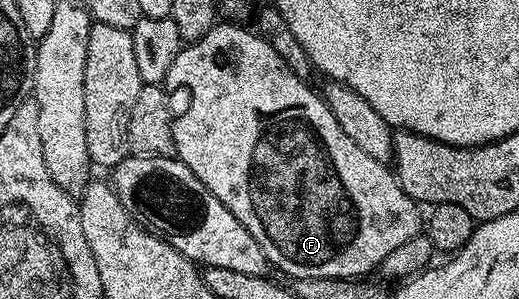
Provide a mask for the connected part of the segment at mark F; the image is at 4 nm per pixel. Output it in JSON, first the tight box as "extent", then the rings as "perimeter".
{"extent":[168,23,421,279],"perimeter":[[[217,23],[210,31],[206,31],[206,35],[202,35],[196,41],[187,42],[181,48],[178,59],[174,59],[174,63],[170,66],[168,81],[171,84],[185,85],[189,95],[192,96],[184,109],[184,114],[181,117],[179,114],[172,122],[176,144],[175,156],[186,167],[190,167],[194,175],[198,175],[200,182],[227,207],[230,215],[234,215],[234,219],[238,219],[238,223],[242,223],[242,227],[246,227],[246,231],[254,235],[258,247],[262,247],[262,251],[268,257],[269,266],[276,268],[277,265],[282,272],[289,273],[292,279],[306,277],[360,279],[363,278],[360,277],[363,273],[368,273],[379,265],[381,268],[387,262],[388,256],[398,251],[402,243],[406,243],[406,239],[421,232],[421,206],[410,195],[406,195],[406,191],[396,179],[395,172],[385,162],[370,159],[370,155],[366,155],[366,151],[362,151],[362,147],[358,147],[358,143],[354,143],[354,139],[350,139],[346,131],[338,127],[338,119],[334,119],[334,115],[328,110],[323,96],[317,90],[315,93],[309,82],[300,81],[298,76],[294,75],[294,71],[290,71],[282,55],[278,55],[278,52],[271,47],[270,41],[252,29],[251,31],[243,29],[240,23],[228,24],[232,25]]]}

